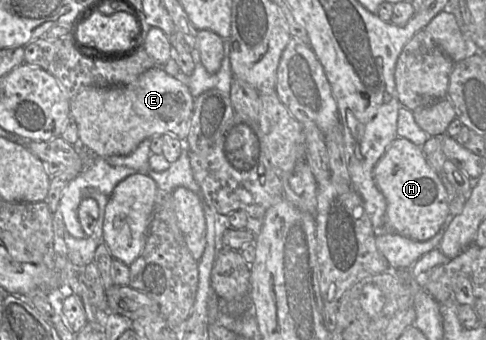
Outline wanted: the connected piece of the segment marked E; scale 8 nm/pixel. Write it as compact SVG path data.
M155 66L123 86L90 86L82 89L71 98L70 114L78 128L78 145L100 158L125 156L131 154L143 140L153 136L169 134L184 141L190 128L194 100L187 85L167 74L162 67Z

